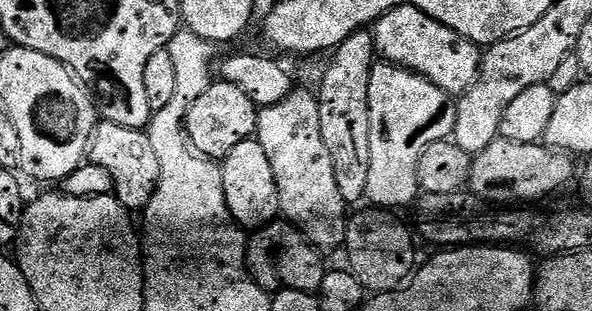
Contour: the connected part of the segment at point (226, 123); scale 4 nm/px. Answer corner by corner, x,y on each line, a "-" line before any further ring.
223,79
213,80
208,90
188,108
188,140
193,149
204,157
226,158
230,151
234,151
234,147
238,147
238,143
249,140
255,134
257,116
258,107
250,99
250,95
246,95
246,91

